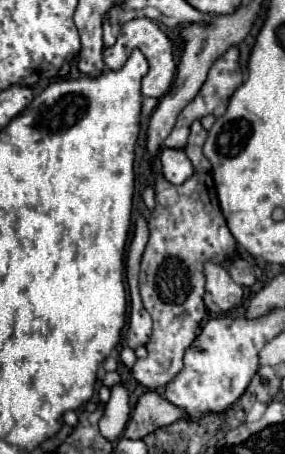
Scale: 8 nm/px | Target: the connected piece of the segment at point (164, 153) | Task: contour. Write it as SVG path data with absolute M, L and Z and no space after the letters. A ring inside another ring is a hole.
M163 148L159 154L159 162L161 162L161 172L163 176L179 186L183 184L189 176L193 176L193 164L191 160L185 156L183 150L171 150L171 148Z

